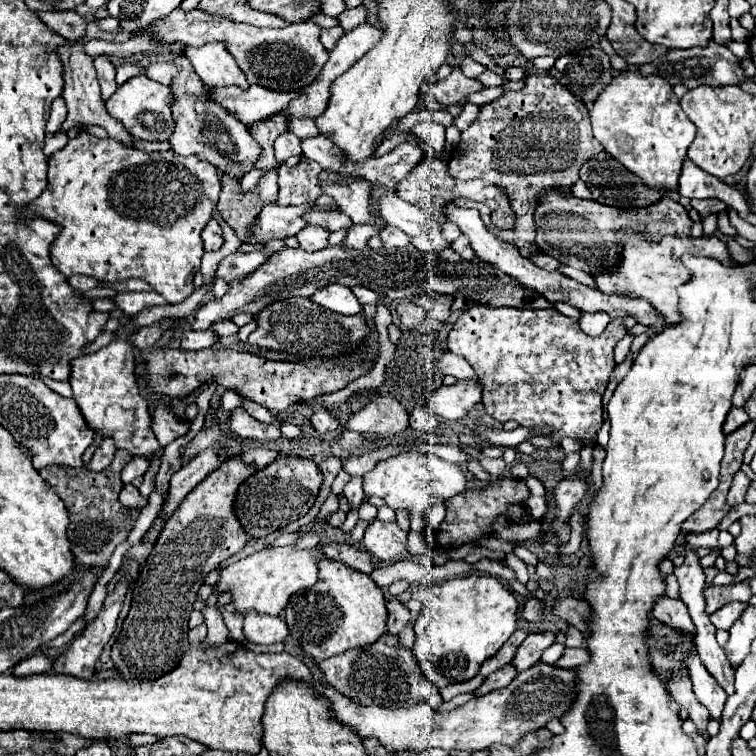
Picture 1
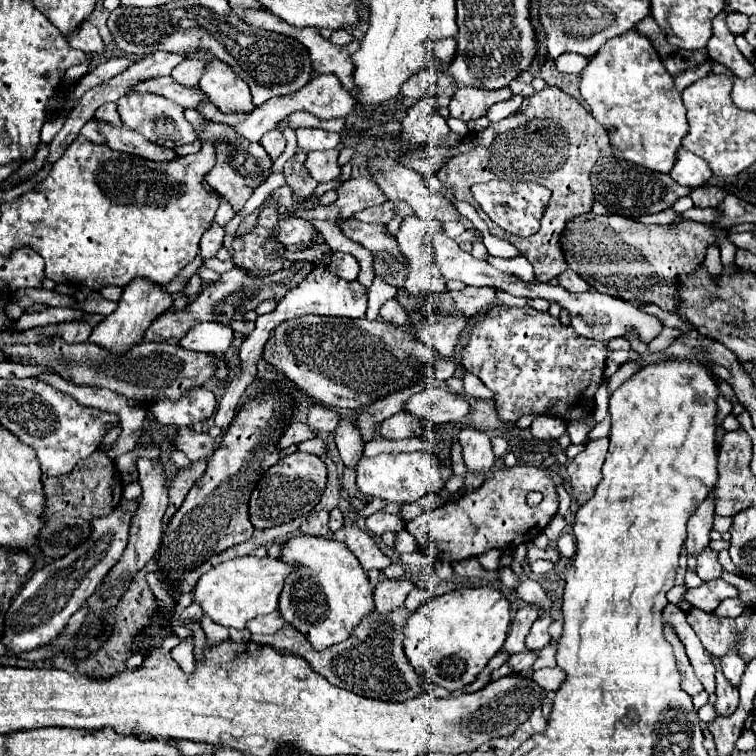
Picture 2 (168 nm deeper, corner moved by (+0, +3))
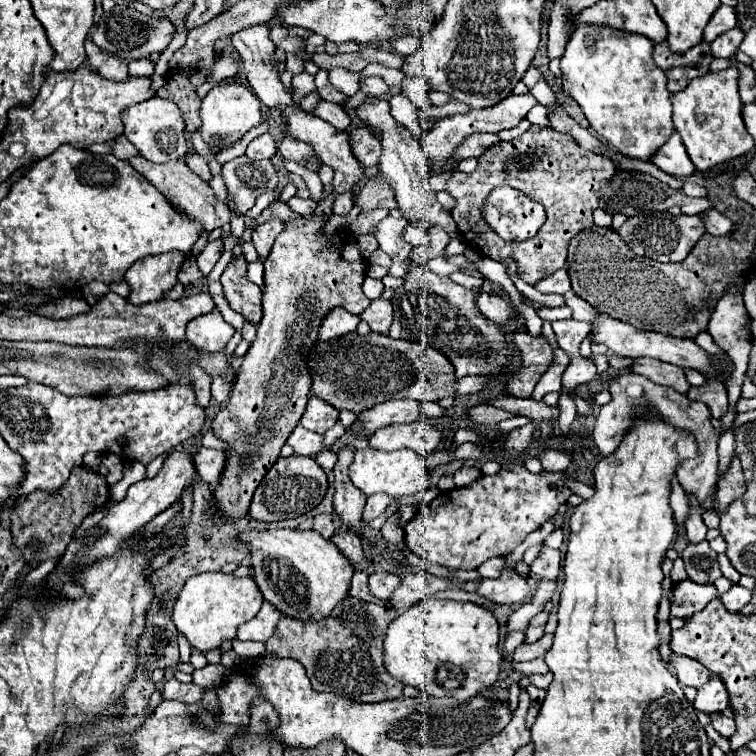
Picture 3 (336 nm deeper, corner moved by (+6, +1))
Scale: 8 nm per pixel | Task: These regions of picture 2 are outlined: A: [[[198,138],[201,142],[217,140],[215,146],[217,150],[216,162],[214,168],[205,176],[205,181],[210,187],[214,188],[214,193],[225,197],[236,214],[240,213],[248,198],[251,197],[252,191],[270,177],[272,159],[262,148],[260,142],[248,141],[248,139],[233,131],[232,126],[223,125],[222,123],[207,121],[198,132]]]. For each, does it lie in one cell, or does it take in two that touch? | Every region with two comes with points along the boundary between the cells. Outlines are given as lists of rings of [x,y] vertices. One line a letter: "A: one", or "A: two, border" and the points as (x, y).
A: one

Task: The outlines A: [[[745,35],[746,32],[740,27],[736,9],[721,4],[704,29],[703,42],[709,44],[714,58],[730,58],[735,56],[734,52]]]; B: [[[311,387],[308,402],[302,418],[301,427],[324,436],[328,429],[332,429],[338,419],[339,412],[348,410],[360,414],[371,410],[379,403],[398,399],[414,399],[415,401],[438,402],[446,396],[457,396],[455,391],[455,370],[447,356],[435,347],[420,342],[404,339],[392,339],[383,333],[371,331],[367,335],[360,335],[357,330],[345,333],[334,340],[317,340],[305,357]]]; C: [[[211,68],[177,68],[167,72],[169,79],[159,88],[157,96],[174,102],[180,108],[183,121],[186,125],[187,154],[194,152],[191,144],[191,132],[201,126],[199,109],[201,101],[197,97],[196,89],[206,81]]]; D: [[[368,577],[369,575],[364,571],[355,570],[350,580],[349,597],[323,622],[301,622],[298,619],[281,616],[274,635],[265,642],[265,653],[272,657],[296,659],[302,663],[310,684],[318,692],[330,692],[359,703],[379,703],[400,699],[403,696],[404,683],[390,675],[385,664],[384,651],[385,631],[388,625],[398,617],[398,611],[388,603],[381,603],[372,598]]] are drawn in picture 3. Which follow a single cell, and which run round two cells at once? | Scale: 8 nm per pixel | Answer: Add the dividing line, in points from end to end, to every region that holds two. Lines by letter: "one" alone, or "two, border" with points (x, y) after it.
A: two, border (739, 24), (725, 30), (708, 43)
B: two, border (311, 394), (322, 398), (339, 411)
C: one
D: two, border (349, 596), (358, 596), (365, 600), (375, 601)

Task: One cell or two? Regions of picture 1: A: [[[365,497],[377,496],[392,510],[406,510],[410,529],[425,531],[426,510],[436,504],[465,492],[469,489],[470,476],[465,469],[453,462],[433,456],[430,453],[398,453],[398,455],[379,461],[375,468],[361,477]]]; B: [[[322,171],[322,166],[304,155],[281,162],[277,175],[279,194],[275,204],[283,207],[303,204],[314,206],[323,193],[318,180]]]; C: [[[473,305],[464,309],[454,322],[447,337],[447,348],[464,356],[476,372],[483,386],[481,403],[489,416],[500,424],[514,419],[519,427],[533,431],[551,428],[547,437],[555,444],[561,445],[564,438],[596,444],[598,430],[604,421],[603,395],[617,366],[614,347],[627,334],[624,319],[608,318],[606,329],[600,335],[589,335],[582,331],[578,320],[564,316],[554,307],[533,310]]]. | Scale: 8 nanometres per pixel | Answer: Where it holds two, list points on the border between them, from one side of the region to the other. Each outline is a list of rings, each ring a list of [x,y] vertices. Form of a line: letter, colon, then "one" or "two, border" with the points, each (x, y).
A: one
B: one
C: one

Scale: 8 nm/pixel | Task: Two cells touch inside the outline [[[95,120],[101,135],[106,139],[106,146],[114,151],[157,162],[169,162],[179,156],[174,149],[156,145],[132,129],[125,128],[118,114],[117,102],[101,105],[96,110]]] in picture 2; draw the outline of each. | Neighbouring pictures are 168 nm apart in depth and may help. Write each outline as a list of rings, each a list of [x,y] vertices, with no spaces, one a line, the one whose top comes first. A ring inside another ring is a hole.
[[[117,102],[105,103],[96,110],[95,120],[108,123],[114,127],[123,127],[121,117],[118,114]]]
[[[97,121],[97,125],[101,135],[106,139],[106,146],[114,149],[114,151],[157,162],[169,162],[179,156],[174,149],[156,145],[132,129],[125,128],[125,126],[114,127],[102,121]]]

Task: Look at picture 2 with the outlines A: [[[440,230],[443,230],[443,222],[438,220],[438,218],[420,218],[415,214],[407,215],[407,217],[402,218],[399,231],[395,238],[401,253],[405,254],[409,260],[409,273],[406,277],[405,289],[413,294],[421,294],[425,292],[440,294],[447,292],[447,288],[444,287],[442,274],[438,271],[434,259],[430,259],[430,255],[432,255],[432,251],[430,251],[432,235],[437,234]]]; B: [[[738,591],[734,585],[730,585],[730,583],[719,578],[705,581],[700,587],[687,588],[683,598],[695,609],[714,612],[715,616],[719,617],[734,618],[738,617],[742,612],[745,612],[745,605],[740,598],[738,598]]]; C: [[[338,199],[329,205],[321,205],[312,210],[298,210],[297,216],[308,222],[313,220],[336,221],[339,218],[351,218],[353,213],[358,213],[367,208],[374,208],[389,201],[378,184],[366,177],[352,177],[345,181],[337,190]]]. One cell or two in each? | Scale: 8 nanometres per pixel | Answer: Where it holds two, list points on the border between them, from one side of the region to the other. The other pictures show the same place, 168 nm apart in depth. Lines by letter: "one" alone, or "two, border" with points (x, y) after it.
A: one
B: two, border (737, 597), (725, 598), (712, 611)
C: one

